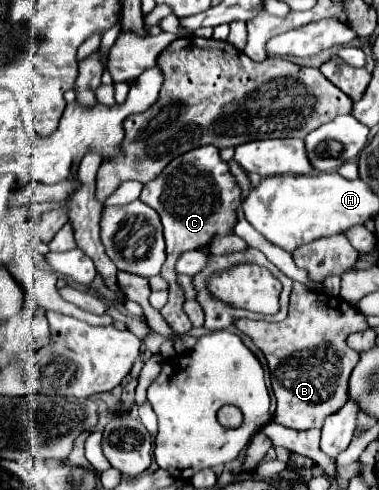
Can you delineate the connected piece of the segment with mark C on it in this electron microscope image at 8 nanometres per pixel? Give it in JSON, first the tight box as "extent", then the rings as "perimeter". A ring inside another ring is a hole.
{"extent":[140,146,240,334],"perimeter":[[[200,146],[198,150],[190,150],[174,158],[162,170],[162,174],[156,176],[156,180],[146,182],[140,194],[140,200],[158,212],[162,226],[164,226],[166,262],[164,262],[160,276],[170,284],[170,298],[168,298],[168,304],[160,312],[178,334],[186,334],[190,332],[192,322],[182,310],[184,290],[176,282],[178,274],[174,270],[174,264],[182,252],[208,246],[216,236],[232,234],[232,228],[236,224],[236,208],[240,206],[240,190],[228,170],[228,164],[220,158],[218,148]]]}

